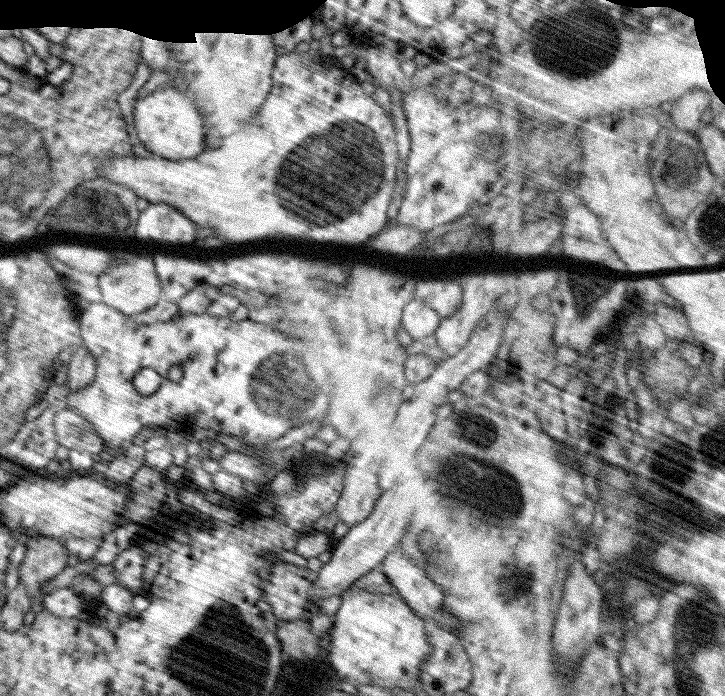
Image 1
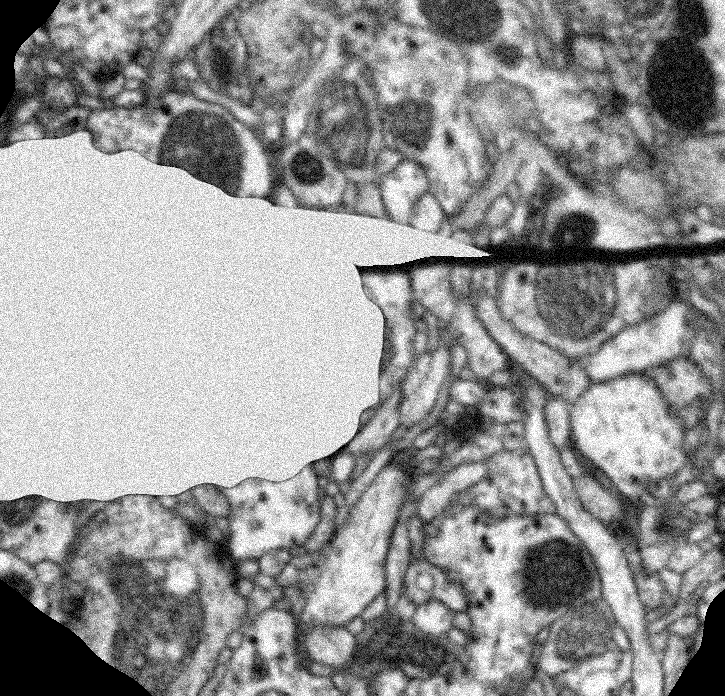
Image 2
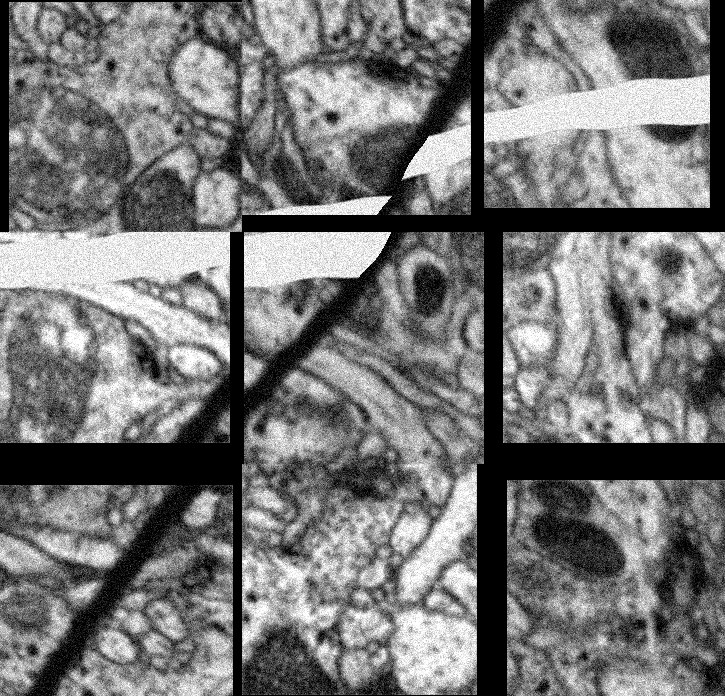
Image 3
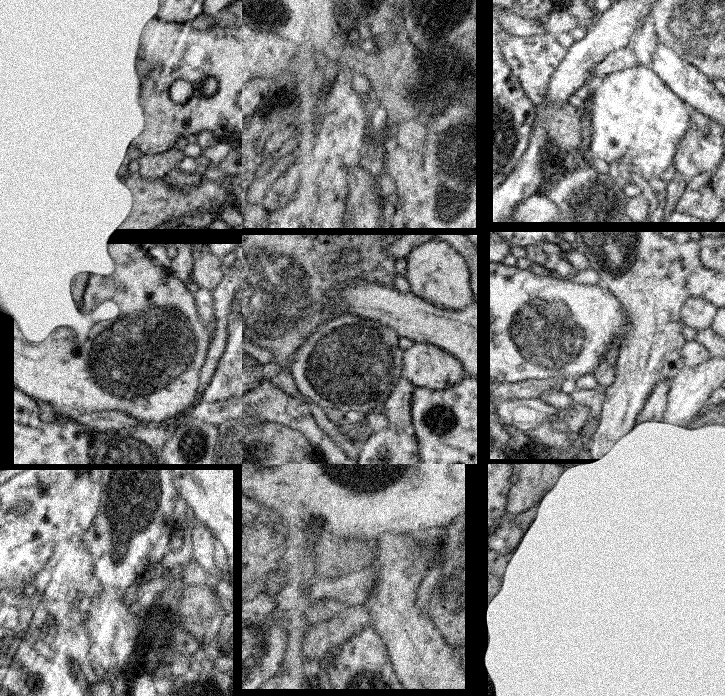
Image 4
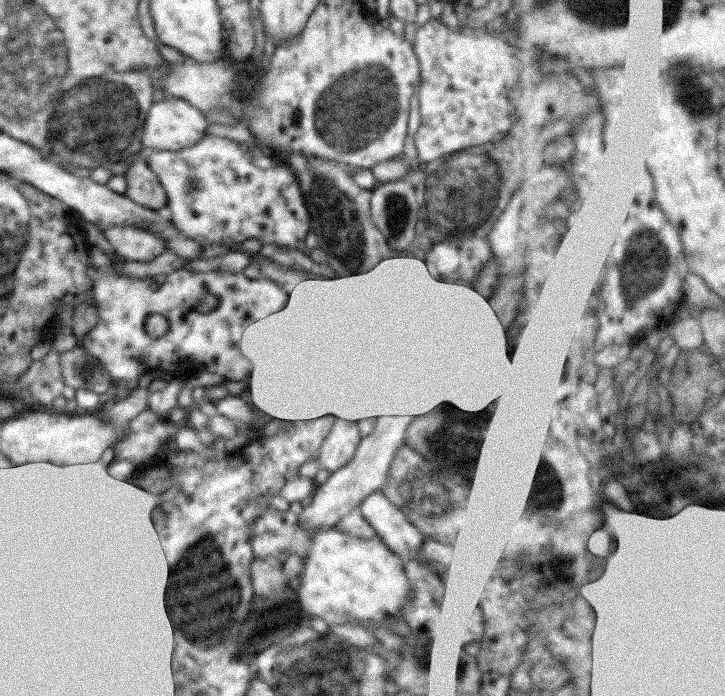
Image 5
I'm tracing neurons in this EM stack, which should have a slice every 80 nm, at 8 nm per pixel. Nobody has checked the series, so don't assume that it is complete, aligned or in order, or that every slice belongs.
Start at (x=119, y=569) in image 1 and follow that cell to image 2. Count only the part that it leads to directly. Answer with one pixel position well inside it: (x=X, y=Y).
(x=422, y=580)

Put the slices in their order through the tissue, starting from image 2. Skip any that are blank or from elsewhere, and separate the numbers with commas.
2, 4, 1, 5, 3

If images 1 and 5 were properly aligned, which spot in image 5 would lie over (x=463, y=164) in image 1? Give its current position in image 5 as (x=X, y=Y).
(x=473, y=99)

